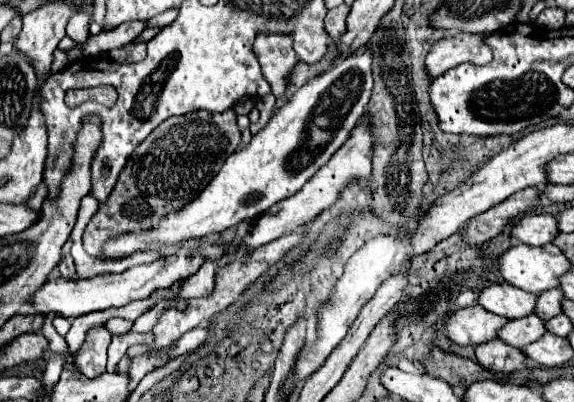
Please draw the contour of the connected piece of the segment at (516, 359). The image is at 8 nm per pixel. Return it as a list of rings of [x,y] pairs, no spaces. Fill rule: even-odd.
[[[499,339],[477,345],[475,357],[485,369],[499,373],[513,373],[517,369],[525,369],[525,359],[527,359],[521,355],[521,349],[515,349]]]

